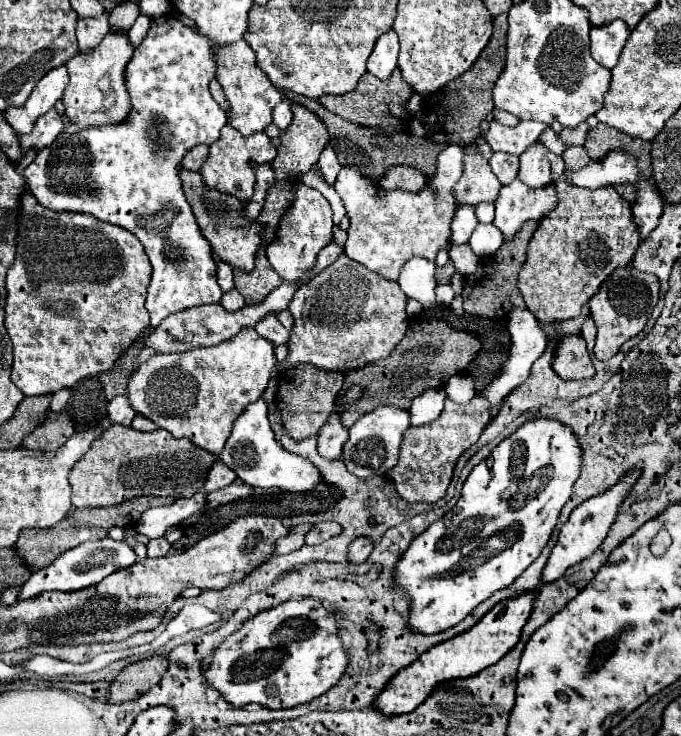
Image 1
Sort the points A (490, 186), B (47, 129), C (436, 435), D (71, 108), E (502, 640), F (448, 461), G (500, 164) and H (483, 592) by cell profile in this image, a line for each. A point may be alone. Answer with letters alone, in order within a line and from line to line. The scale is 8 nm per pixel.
A
B
C F
D
E
G
H

